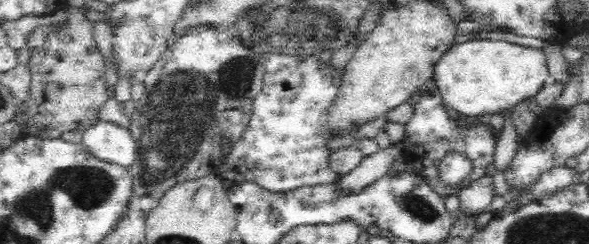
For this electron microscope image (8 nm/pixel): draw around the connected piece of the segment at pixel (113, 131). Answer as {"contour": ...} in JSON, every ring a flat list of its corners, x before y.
{"contour":[[100,121,97,126,82,131,81,142,91,155,105,163,129,167,136,161,137,143,132,129]]}

